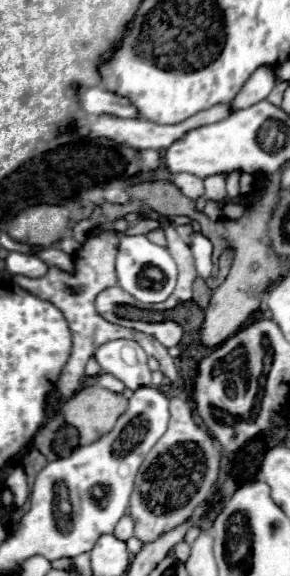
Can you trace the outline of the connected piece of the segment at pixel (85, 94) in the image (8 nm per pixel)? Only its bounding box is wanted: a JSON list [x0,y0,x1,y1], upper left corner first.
[79,86,139,118]

